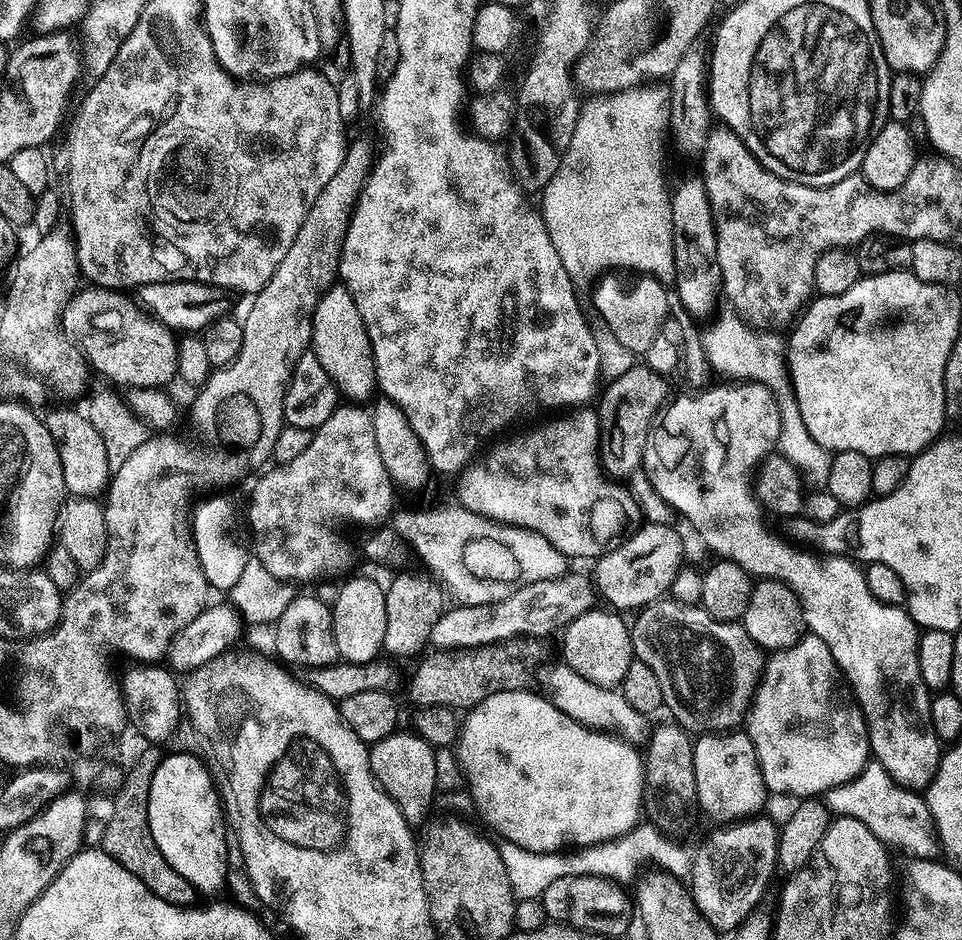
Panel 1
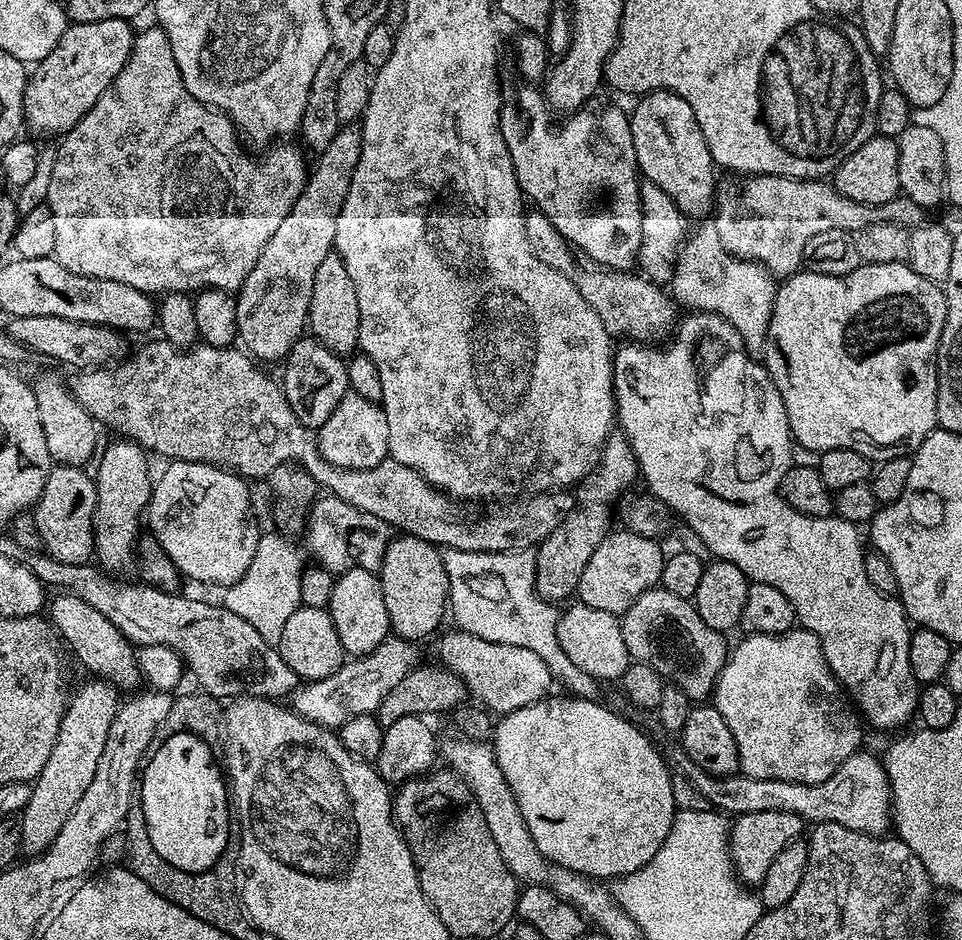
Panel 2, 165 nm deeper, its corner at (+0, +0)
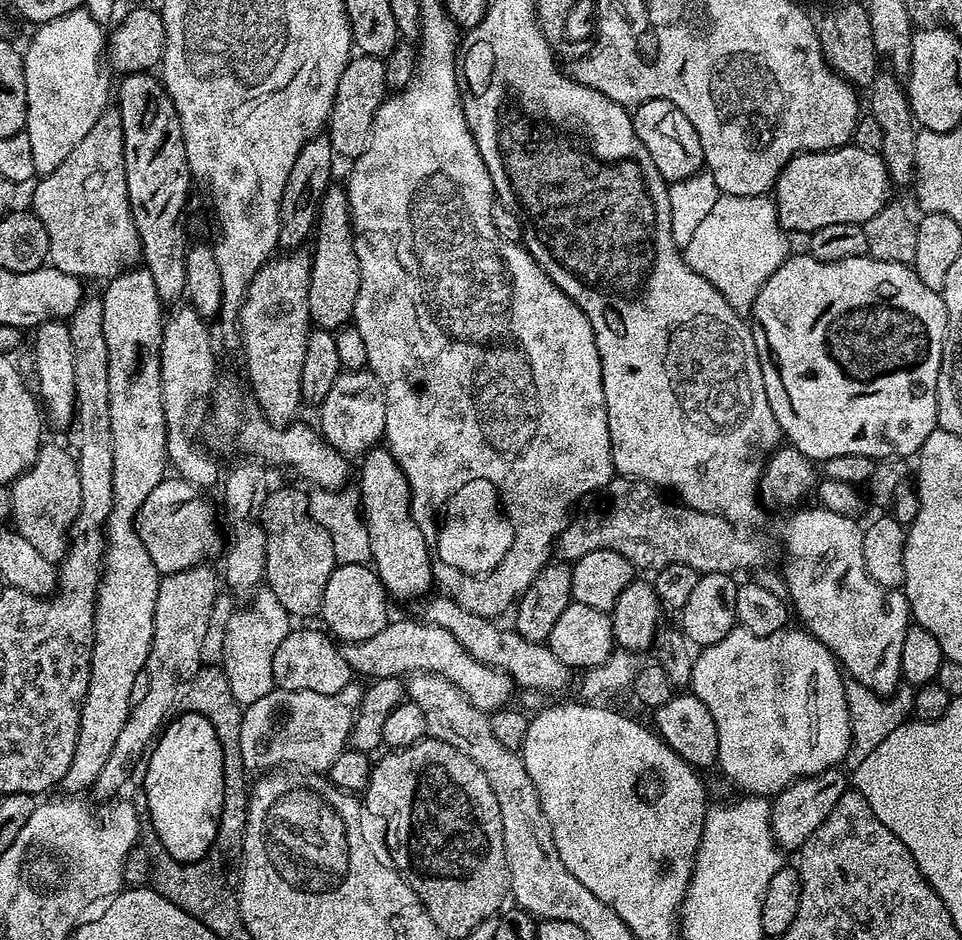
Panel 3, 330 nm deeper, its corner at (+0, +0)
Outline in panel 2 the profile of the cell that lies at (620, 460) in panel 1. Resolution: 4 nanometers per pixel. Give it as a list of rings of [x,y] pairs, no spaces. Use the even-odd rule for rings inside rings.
[[[613,434],[608,437],[608,441],[604,443],[604,450],[600,454],[600,463],[598,467],[589,472],[583,481],[575,485],[576,500],[580,505],[577,506],[576,512],[580,516],[568,514],[564,521],[554,530],[543,543],[539,545],[536,557],[536,594],[549,602],[561,602],[568,595],[575,593],[580,587],[580,579],[586,570],[586,562],[590,562],[590,558],[594,558],[594,550],[598,550],[598,546],[602,546],[604,539],[608,537],[608,533],[613,531],[612,524],[612,507],[616,504],[616,499],[631,486],[640,476],[640,463],[636,461],[636,456],[632,453],[632,441],[620,434]]]

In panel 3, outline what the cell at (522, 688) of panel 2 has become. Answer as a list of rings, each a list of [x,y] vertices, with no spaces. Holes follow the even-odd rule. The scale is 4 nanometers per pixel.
[[[389,619],[388,624],[374,638],[366,638],[362,642],[344,644],[340,653],[342,658],[351,666],[353,673],[357,677],[368,676],[367,678],[390,678],[391,676],[403,677],[405,674],[415,674],[417,672],[433,672],[458,686],[462,694],[474,706],[478,706],[489,714],[498,708],[505,707],[512,696],[514,681],[511,676],[505,674],[500,668],[495,668],[489,664],[478,662],[450,634],[450,630],[442,630],[442,626],[434,626],[423,619],[417,620],[396,620]]]

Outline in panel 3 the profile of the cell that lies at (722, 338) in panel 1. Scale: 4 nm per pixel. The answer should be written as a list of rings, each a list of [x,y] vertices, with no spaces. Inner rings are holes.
[[[723,194],[710,206],[706,218],[694,230],[688,245],[682,249],[684,261],[702,274],[722,298],[736,312],[751,313],[758,298],[758,290],[766,286],[770,274],[778,270],[790,255],[789,233],[780,227],[776,216],[776,201],[763,196],[725,196]]]

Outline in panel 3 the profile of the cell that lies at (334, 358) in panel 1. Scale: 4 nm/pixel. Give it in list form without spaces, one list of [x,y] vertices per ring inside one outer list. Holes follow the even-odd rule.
[[[329,187],[320,203],[320,215],[314,229],[316,249],[311,249],[312,277],[310,278],[310,318],[316,328],[339,330],[349,323],[354,314],[354,302],[360,289],[360,267],[356,253],[356,240],[352,236],[352,211],[348,205],[348,193],[343,187]]]

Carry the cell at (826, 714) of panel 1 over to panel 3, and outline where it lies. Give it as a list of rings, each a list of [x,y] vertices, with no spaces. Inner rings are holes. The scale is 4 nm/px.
[[[737,626],[730,634],[726,634],[726,638],[722,638],[722,642],[701,647],[698,658],[694,662],[690,692],[704,703],[706,710],[710,710],[710,714],[714,717],[714,726],[718,726],[718,768],[721,768],[734,783],[741,784],[745,793],[753,796],[775,797],[777,792],[801,780],[803,776],[813,776],[819,772],[825,772],[827,768],[837,767],[851,750],[850,710],[847,709],[844,693],[846,680],[842,675],[842,669],[836,657],[823,642],[814,638],[811,632],[795,627],[789,627],[785,631],[775,632],[769,636],[759,636]]]

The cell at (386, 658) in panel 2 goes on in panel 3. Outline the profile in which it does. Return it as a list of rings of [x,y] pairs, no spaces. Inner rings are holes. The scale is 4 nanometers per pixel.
[[[347,684],[332,695],[275,687],[270,694],[247,705],[243,709],[240,733],[245,769],[252,772],[280,764],[300,764],[310,770],[328,771],[334,759],[348,746],[350,730],[363,696],[363,687],[358,684]]]

